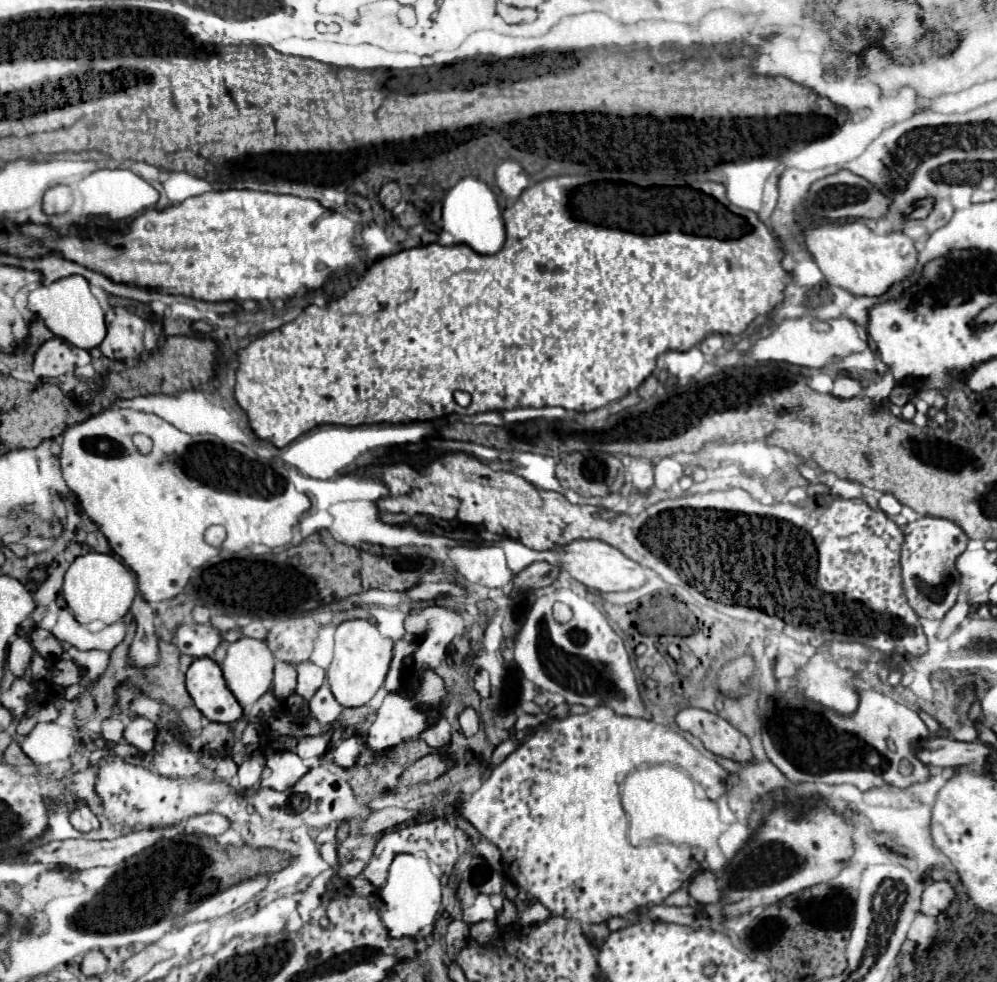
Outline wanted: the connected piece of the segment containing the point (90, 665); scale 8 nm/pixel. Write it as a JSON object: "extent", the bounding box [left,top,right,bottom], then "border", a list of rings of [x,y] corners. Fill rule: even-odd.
{"extent":[67,647,109,685],"border":[[[69,647],[67,651],[71,655],[71,659],[83,669],[83,681],[87,685],[91,685],[107,667],[109,663],[109,653],[107,651],[81,651],[75,647]]]}

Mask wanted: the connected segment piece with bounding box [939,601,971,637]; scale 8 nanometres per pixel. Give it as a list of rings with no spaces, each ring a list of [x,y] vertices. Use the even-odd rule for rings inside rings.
[[[959,601],[959,603],[957,603],[957,605],[943,617],[943,621],[941,621],[941,629],[939,629],[941,637],[953,633],[953,629],[967,617],[969,609],[971,609],[971,607],[969,607],[965,601]]]

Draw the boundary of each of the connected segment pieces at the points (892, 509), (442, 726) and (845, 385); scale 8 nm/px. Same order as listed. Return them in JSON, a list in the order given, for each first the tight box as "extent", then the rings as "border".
[{"extent":[879,495,901,517],"border":[[[881,495],[881,499],[879,499],[879,509],[883,511],[883,513],[887,513],[889,517],[893,517],[893,515],[897,515],[899,511],[901,511],[901,503],[893,497],[893,495]]]},{"extent":[421,713,449,747],"border":[[[439,713],[439,717],[435,719],[435,725],[429,725],[423,733],[421,733],[421,739],[427,741],[427,745],[431,747],[445,747],[449,745],[449,723],[447,723],[447,717],[445,713]]]},{"extent":[831,377,863,399],"border":[[[839,377],[839,379],[835,379],[835,385],[833,385],[831,395],[833,397],[839,397],[839,399],[853,399],[861,391],[863,391],[861,379],[855,379],[855,377]]]}]

